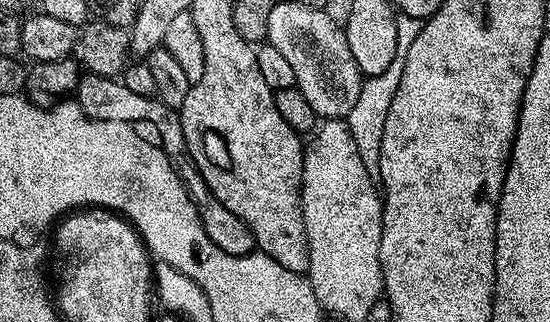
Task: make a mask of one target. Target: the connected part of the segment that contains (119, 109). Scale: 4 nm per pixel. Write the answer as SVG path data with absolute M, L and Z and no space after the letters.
M85 73L79 79L74 91L74 100L94 120L118 120L119 122L137 122L138 120L151 120L158 128L162 136L160 149L163 150L167 158L172 161L172 167L178 172L180 179L184 181L184 186L188 189L188 195L192 197L193 204L198 208L202 228L206 228L206 236L222 248L222 252L230 252L230 256L246 256L257 249L254 236L250 228L226 204L222 204L210 192L204 177L198 172L198 168L192 162L192 157L186 144L186 136L182 132L179 113L173 107L161 102L159 98L150 96L137 96L126 88L123 80L117 80L115 77L104 77L91 73Z

